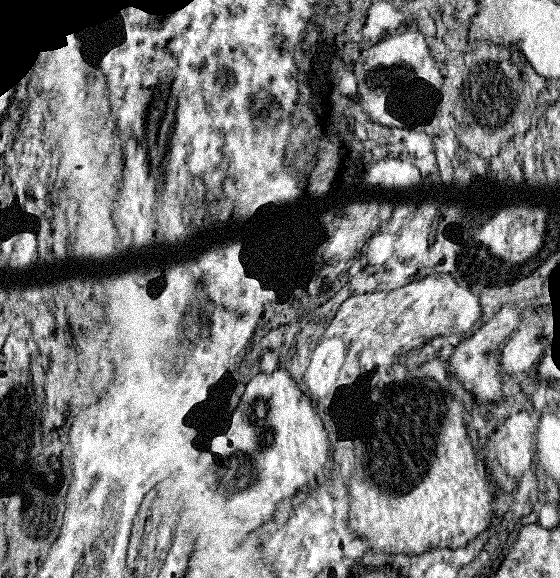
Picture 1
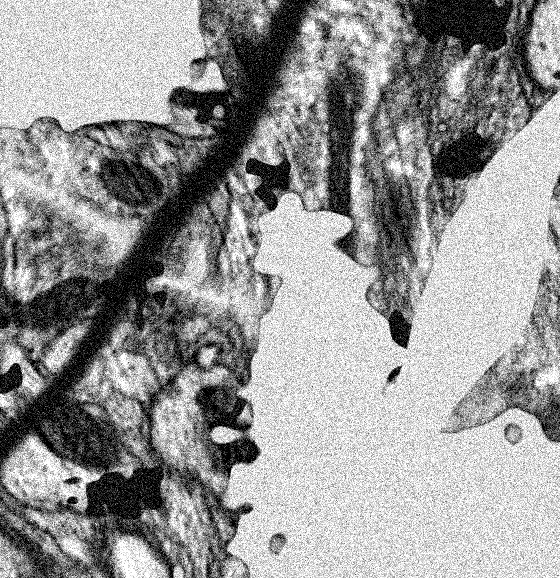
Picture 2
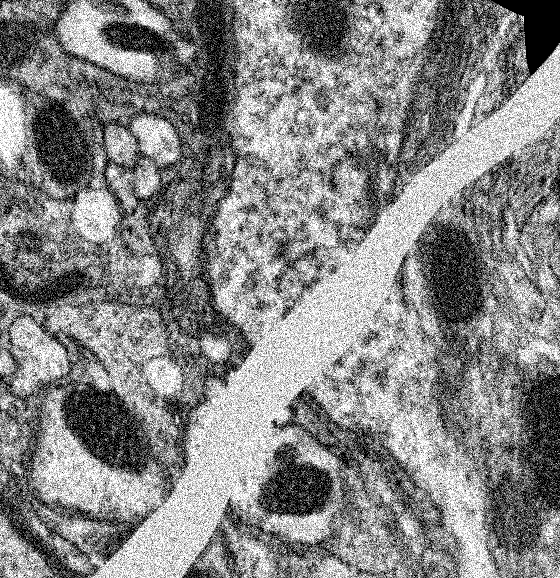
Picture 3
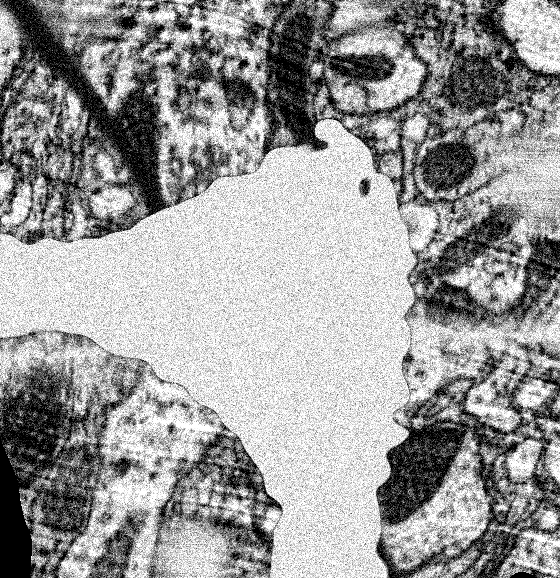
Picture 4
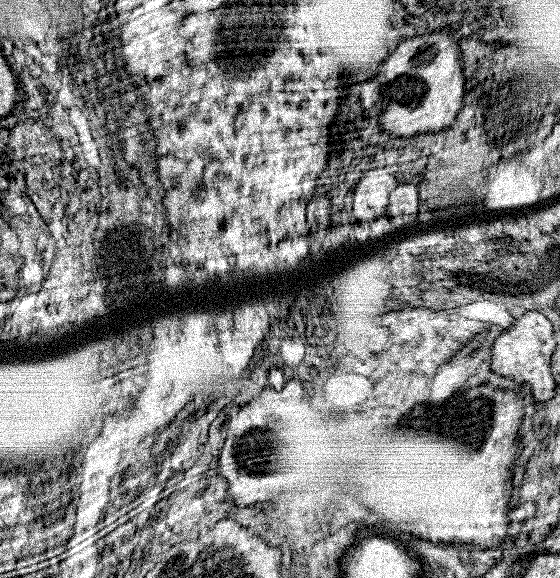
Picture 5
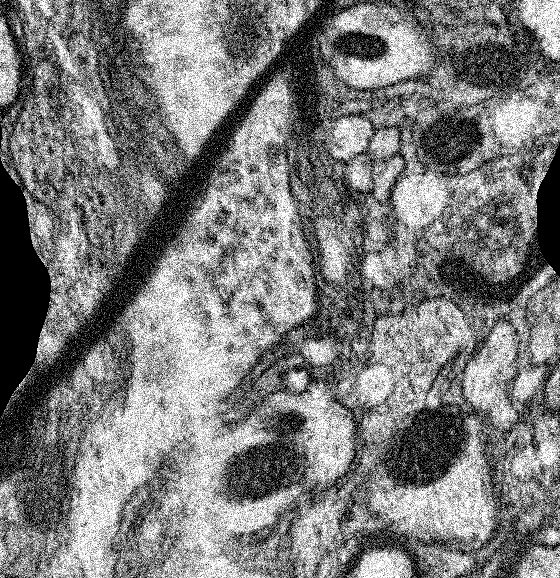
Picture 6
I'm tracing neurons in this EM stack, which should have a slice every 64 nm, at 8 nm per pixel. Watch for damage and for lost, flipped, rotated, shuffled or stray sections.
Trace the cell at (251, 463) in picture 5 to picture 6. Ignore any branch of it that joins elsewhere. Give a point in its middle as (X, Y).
(297, 447)

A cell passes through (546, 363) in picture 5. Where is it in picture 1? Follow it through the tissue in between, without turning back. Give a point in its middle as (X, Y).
(475, 366)

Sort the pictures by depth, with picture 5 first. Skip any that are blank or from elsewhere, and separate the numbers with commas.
5, 3, 6, 2, 4, 1

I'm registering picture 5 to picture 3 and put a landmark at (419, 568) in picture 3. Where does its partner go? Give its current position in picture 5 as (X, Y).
(138, 543)

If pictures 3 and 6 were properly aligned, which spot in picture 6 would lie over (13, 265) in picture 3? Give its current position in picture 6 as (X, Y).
(518, 245)

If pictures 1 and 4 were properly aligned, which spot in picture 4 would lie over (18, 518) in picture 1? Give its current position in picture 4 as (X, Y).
(37, 507)

